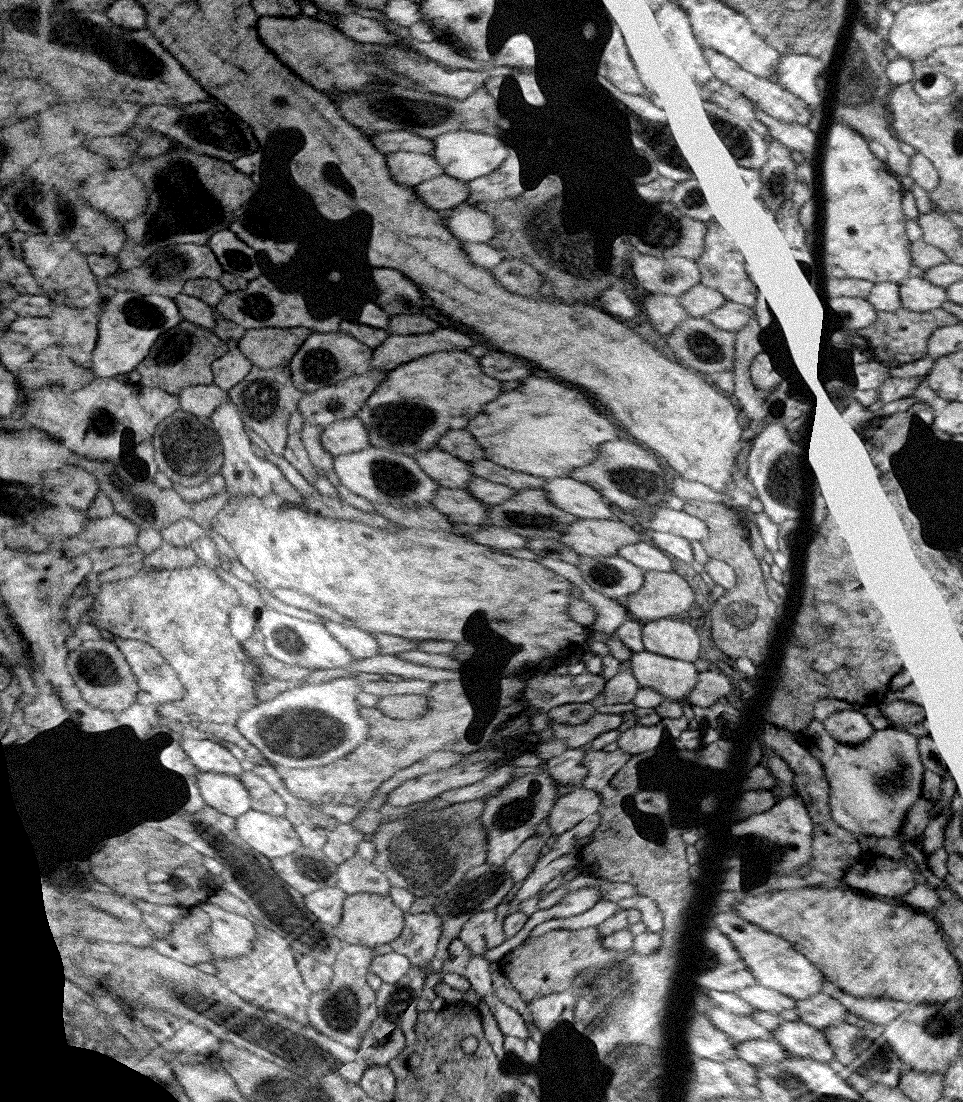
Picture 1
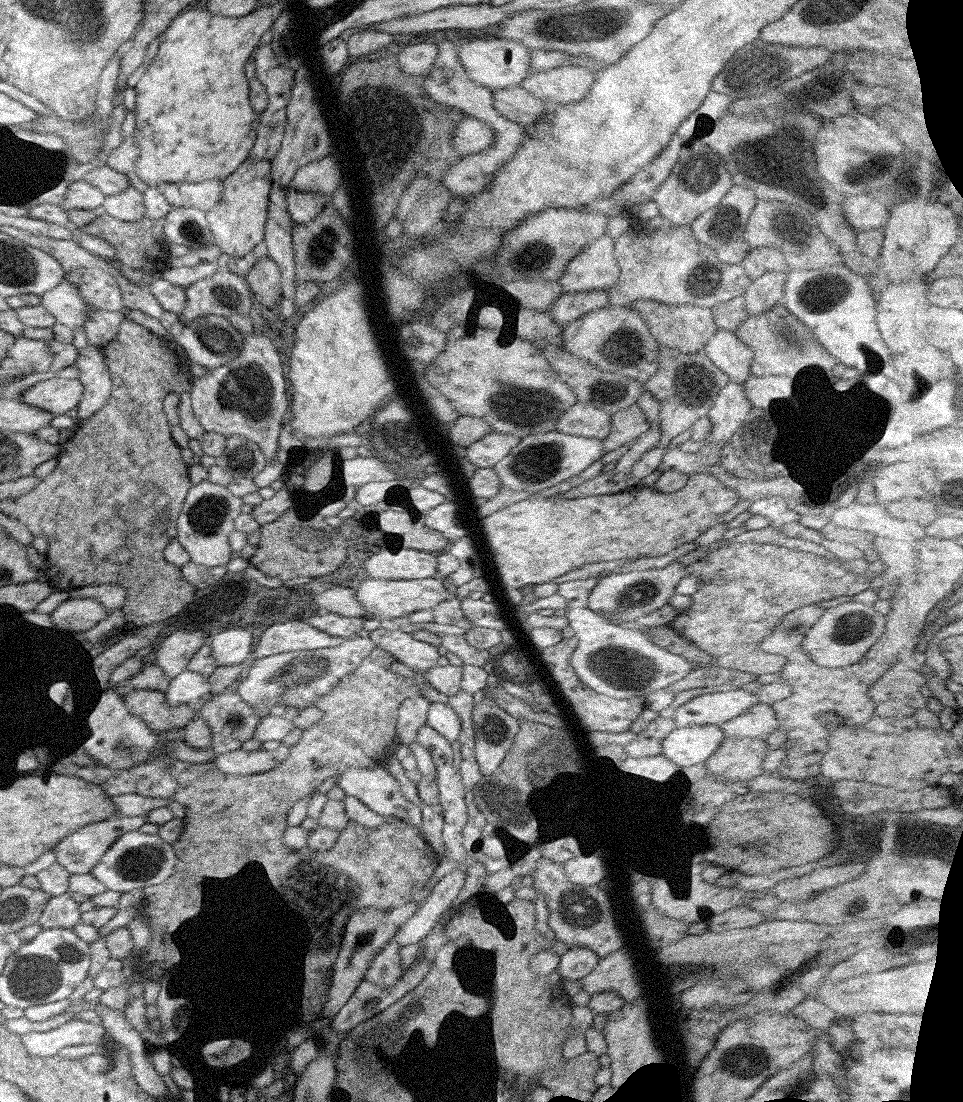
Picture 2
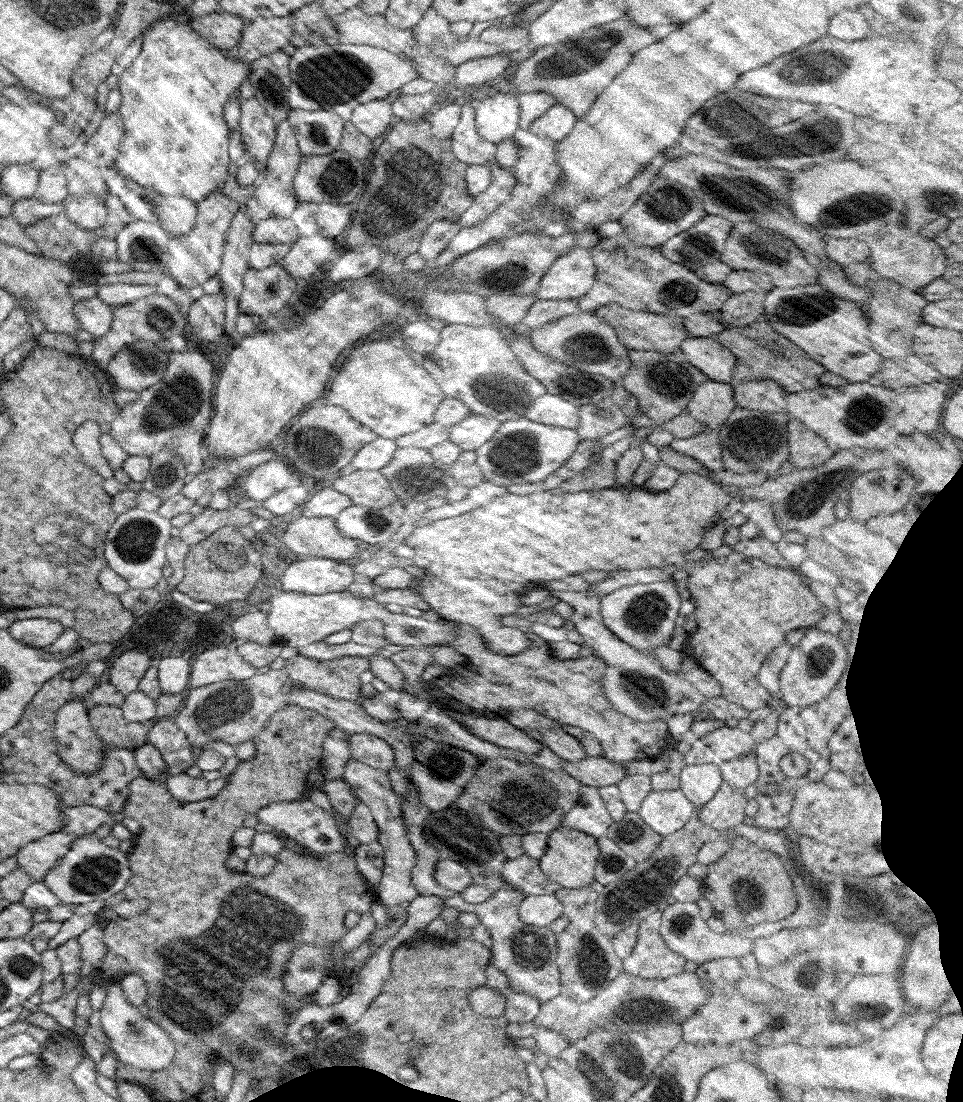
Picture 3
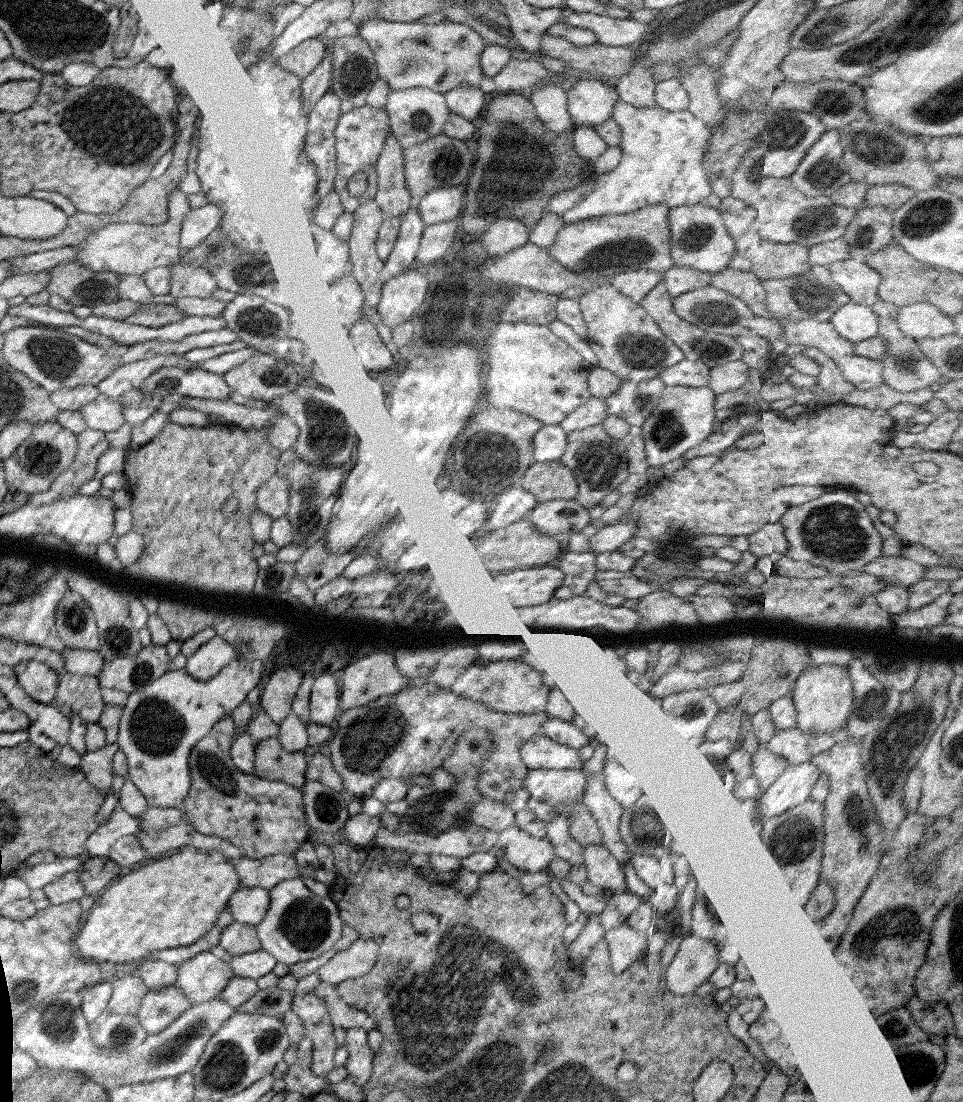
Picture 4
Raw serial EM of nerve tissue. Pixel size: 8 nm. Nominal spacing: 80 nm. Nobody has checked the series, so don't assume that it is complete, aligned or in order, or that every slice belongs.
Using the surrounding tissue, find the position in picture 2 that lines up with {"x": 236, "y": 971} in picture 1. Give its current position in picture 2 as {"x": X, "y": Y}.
{"x": 673, "y": 925}

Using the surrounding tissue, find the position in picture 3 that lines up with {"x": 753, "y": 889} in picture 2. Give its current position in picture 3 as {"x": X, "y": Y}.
{"x": 734, "y": 937}

